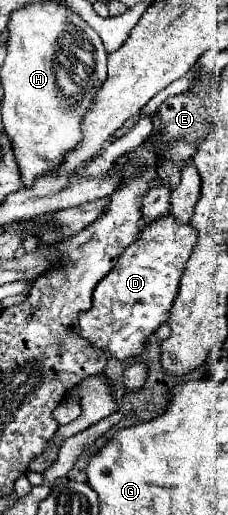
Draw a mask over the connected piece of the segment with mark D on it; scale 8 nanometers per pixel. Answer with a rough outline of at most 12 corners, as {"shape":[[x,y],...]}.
{"shape":[[145,225],[95,287],[83,339],[139,357],[169,319],[195,231]]}

